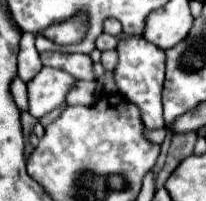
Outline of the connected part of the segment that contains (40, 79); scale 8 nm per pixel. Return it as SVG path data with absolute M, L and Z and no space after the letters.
M42 66L42 70L26 84L28 86L28 112L34 118L42 118L56 106L64 104L66 92L74 84L74 78L64 70Z

